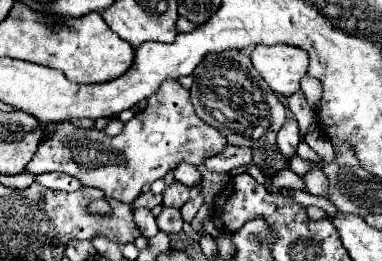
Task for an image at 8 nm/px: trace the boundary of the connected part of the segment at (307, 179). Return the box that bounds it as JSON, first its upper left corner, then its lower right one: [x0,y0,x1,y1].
[301,170,327,198]

